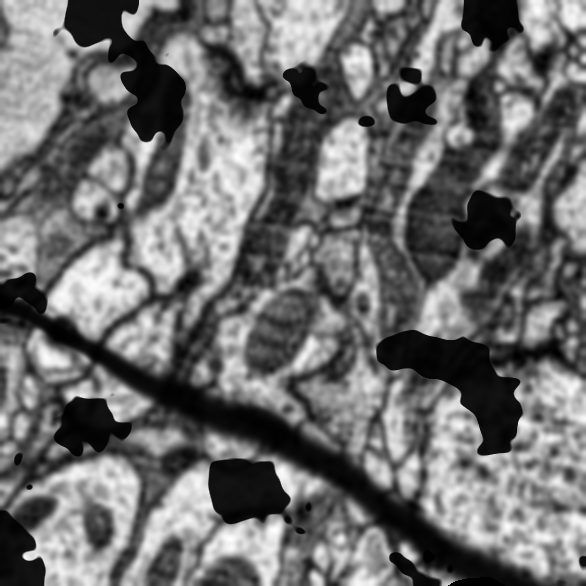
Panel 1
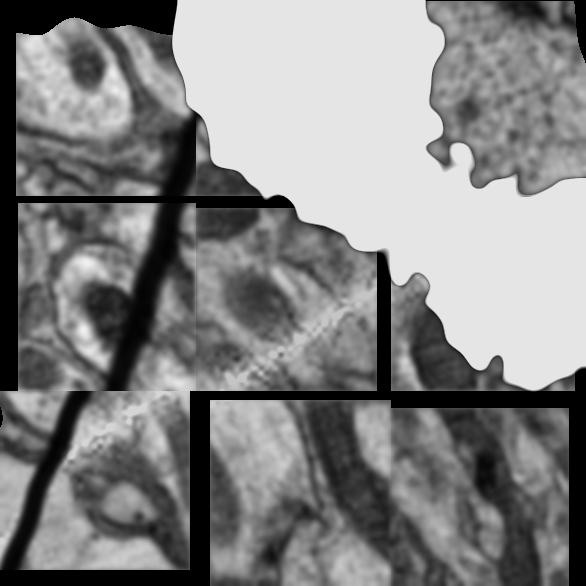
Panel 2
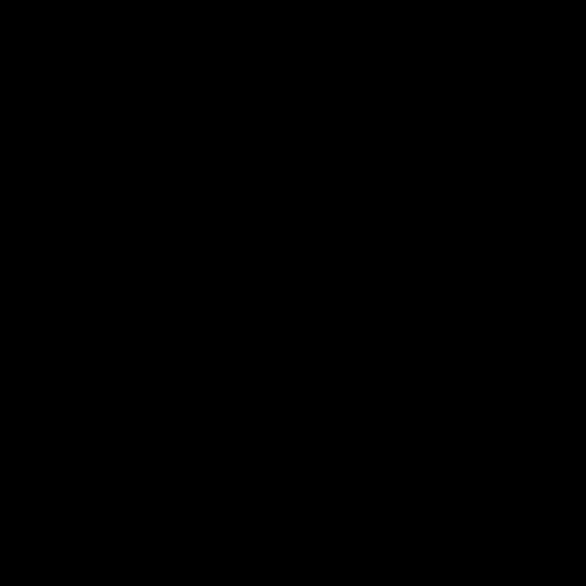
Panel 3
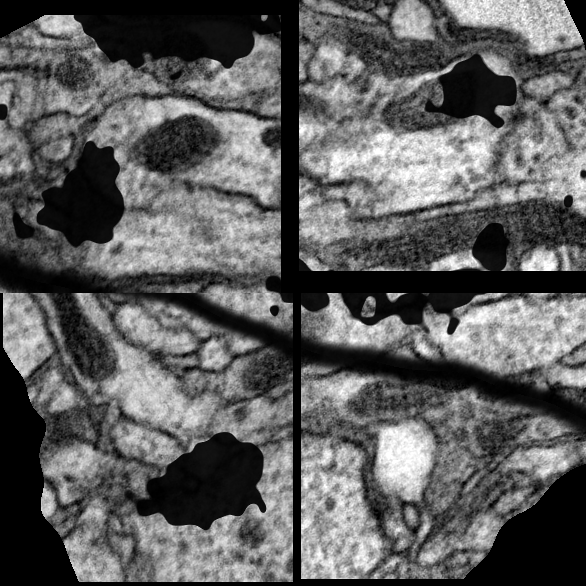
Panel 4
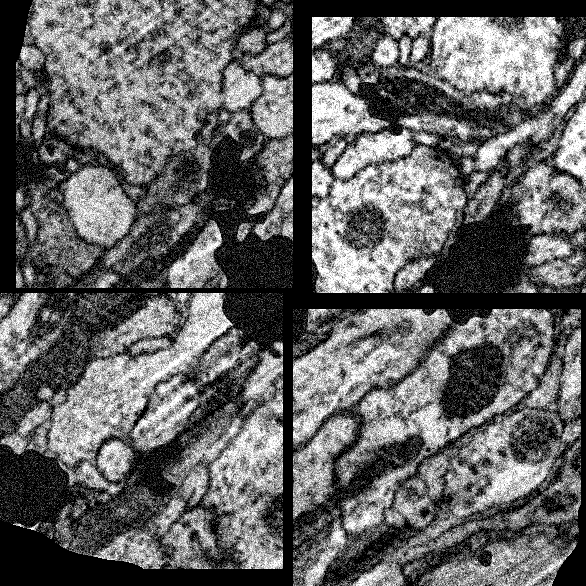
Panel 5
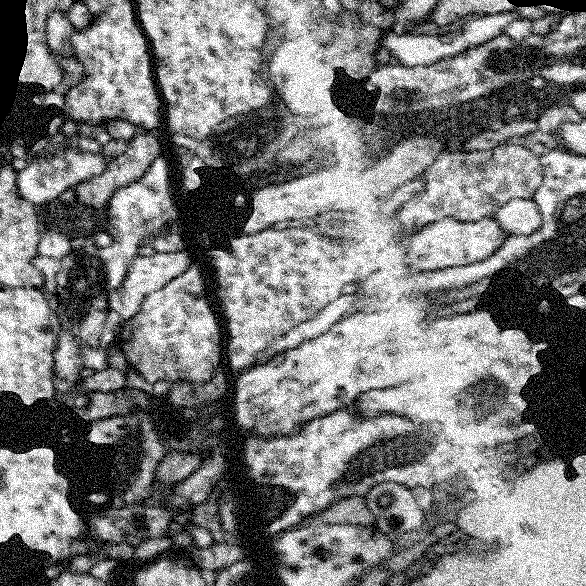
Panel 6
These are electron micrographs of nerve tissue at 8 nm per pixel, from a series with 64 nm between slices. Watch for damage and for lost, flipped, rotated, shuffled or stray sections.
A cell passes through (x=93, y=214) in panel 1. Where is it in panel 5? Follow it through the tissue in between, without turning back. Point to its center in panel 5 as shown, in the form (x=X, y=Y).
(x=413, y=501)

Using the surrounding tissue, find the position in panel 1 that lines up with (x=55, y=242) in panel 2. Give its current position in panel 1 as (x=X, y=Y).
(x=33, y=386)

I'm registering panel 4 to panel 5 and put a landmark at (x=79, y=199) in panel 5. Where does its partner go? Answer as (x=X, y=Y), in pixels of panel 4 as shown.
(x=414, y=478)

